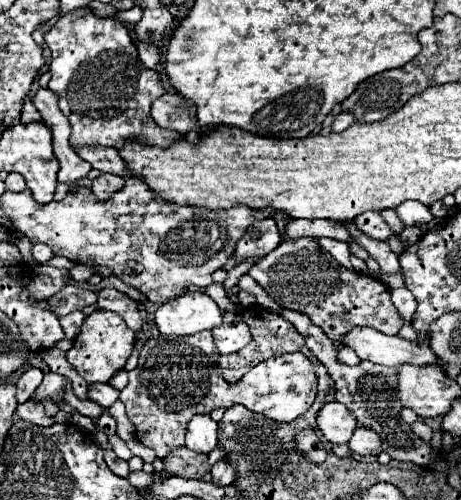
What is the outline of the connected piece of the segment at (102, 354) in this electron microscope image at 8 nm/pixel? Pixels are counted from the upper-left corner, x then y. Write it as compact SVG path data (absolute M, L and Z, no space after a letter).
M96 310L84 320L80 334L74 340L74 346L66 352L66 358L78 372L78 376L82 376L88 384L108 382L118 370L126 366L130 352L134 350L134 342L136 334L126 326L126 322L118 314Z

